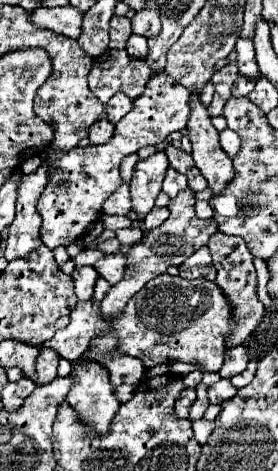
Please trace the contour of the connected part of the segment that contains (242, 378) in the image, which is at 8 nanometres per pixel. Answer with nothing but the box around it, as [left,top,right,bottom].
[230,360,256,388]

